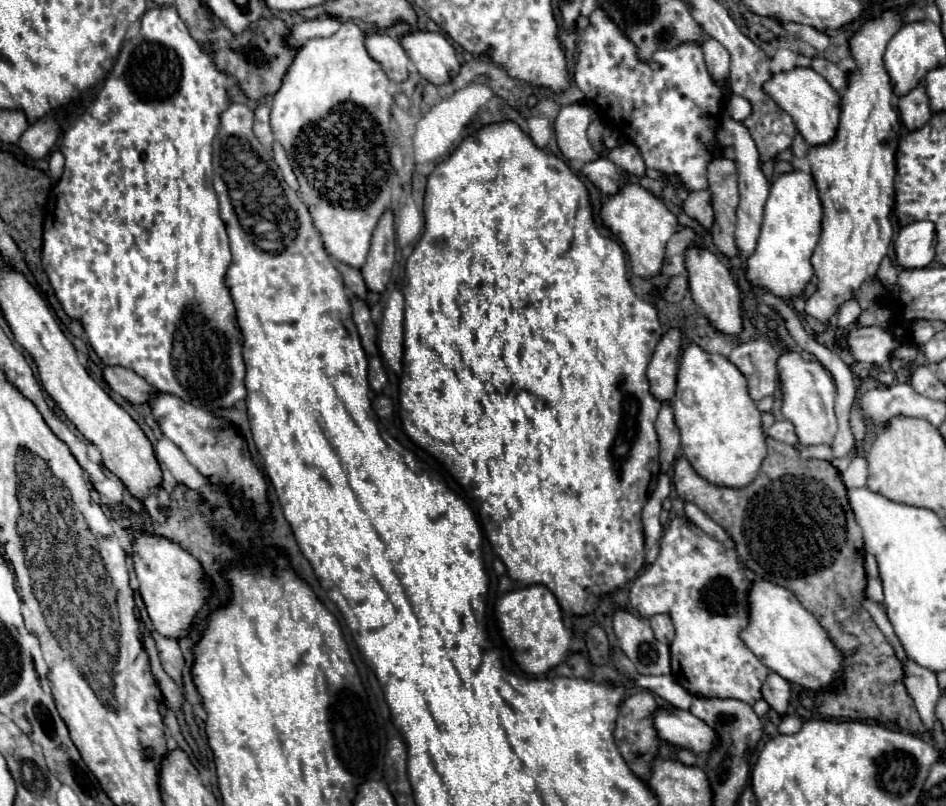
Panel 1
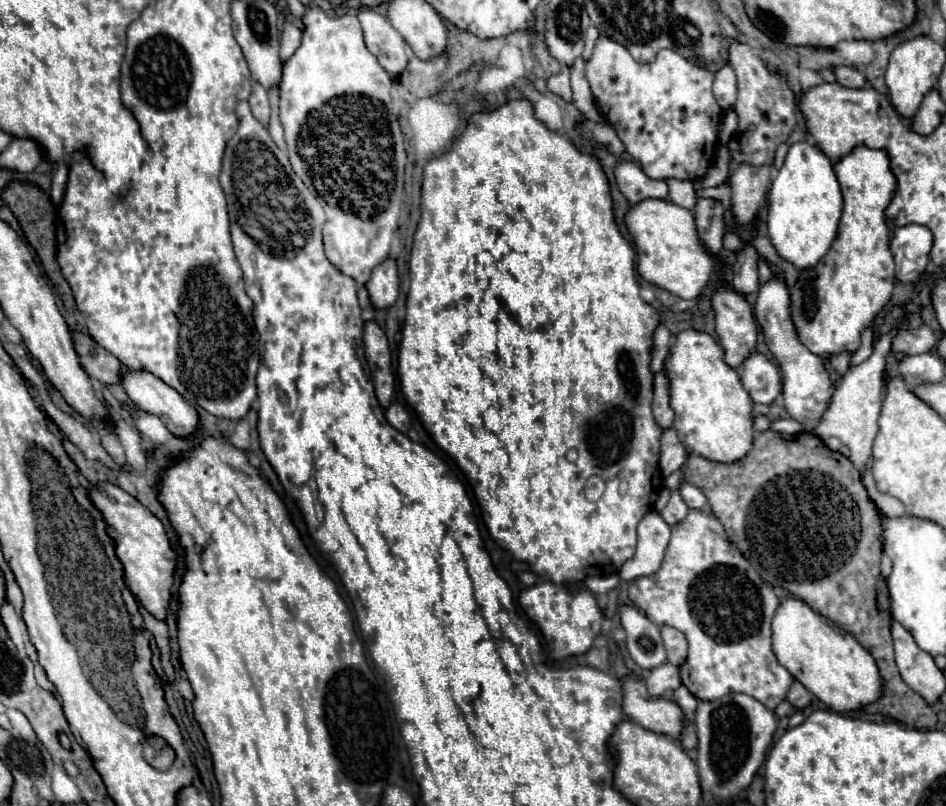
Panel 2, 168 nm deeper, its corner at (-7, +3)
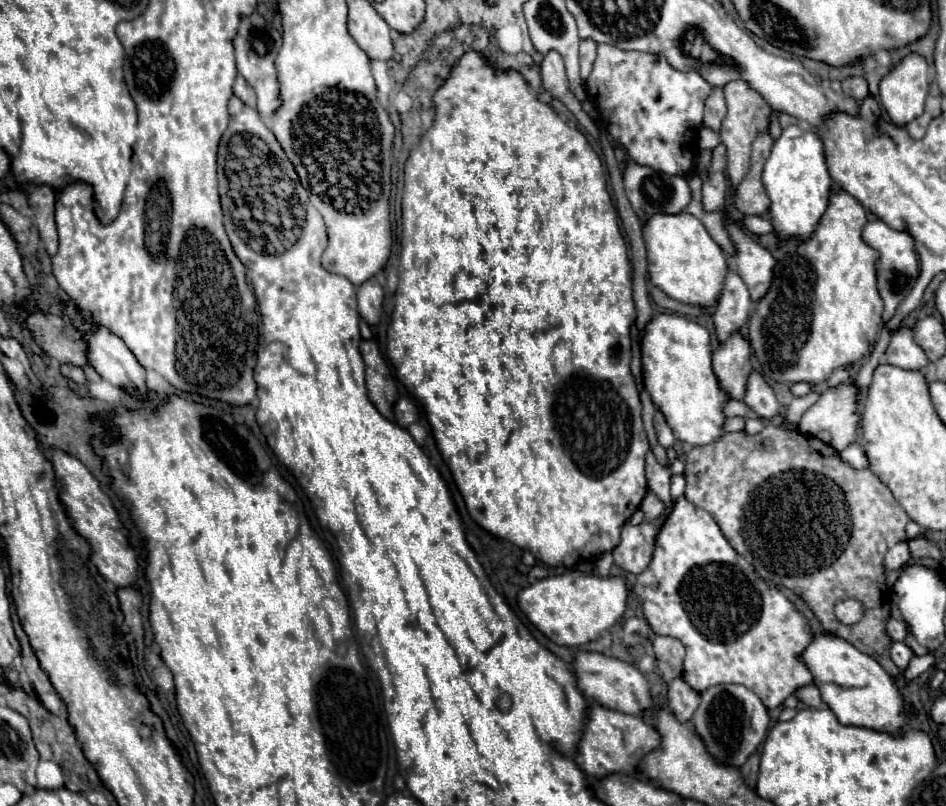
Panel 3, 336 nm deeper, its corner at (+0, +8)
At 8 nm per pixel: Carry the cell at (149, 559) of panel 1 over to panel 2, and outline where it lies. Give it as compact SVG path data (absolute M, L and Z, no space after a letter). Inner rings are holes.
M97 483L89 489L89 495L107 521L109 537L113 537L117 543L115 551L125 567L125 581L129 589L155 619L165 621L171 601L171 587L175 579L177 553L171 547L163 523L145 505L141 505L135 497L131 497L117 485Z

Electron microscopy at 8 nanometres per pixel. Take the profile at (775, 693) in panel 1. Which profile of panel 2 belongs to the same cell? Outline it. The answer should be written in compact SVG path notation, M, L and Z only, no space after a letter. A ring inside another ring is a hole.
M793 681L793 685L789 687L789 693L787 693L787 697L785 697L793 707L797 707L797 709L803 709L805 705L809 705L811 703L811 693L799 683L799 681Z

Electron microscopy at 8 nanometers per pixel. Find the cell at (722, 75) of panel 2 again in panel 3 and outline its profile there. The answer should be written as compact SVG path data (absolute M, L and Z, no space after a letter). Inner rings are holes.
M714 88L712 94L706 100L706 112L704 112L704 120L702 126L710 128L714 132L720 130L722 120L726 116L726 100L724 100L724 90L722 88Z

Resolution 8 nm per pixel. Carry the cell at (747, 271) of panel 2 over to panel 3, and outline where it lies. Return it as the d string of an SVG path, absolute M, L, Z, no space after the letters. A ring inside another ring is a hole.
M730 272L726 276L726 284L718 300L718 308L712 316L718 340L726 342L734 332L742 330L742 326L748 322L750 310L752 310L752 300L746 284L738 276L738 272Z

